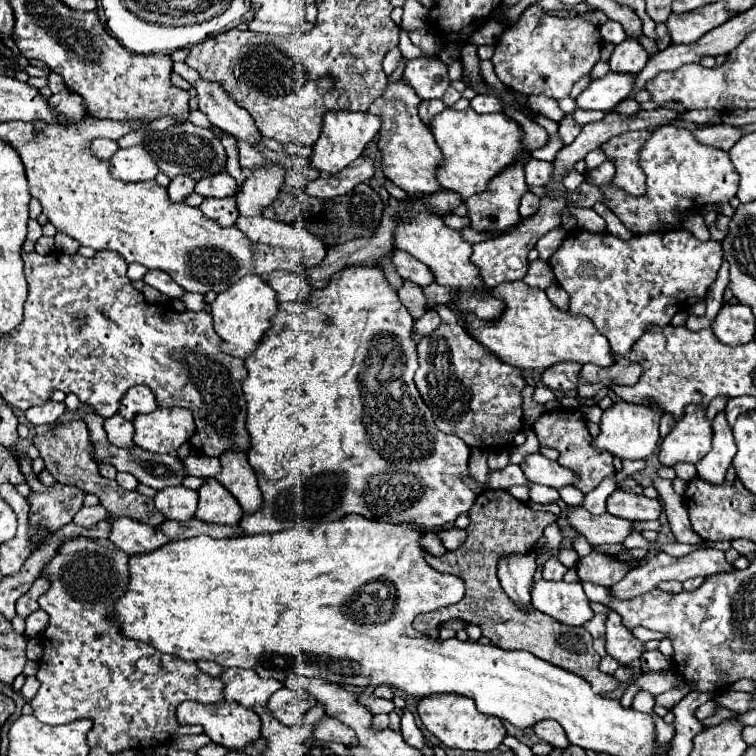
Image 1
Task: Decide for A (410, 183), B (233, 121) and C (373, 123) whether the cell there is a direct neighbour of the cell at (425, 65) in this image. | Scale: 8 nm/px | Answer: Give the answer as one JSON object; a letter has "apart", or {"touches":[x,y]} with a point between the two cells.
{"A":{"touches":[412,89]},"B":"apart","C":"apart"}

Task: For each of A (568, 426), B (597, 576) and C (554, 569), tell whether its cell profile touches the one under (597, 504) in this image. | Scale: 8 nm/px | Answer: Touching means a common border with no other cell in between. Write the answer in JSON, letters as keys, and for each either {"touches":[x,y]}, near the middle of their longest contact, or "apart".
{"A":{"touches":[600,483]},"B":"apart","C":"apart"}

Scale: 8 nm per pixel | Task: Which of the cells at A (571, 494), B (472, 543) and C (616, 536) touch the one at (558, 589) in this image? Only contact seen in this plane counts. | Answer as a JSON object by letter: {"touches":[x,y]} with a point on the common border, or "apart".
{"A":"apart","B":{"touches":[555,619]},"C":"apart"}

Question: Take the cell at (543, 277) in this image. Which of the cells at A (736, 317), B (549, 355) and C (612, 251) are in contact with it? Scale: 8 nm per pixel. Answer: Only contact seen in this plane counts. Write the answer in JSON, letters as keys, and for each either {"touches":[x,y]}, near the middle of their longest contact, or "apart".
{"A":"apart","B":{"touches":[532,286]},"C":{"touches":[552,271]}}

